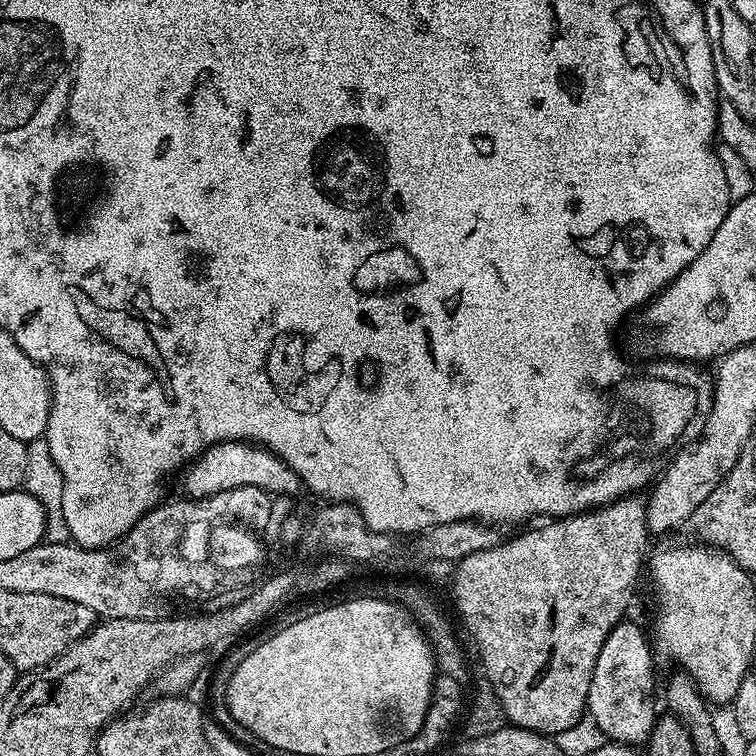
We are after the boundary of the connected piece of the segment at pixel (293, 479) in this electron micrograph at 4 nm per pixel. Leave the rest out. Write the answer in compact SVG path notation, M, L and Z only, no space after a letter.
M226 440L223 444L212 445L187 465L184 474L184 488L188 491L185 493L192 498L210 496L242 486L260 487L271 494L293 494L302 488L301 480L294 470L288 468L284 459L263 446L242 440Z

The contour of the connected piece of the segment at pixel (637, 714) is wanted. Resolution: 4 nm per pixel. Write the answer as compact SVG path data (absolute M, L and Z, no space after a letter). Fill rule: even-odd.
M621 620L602 642L598 662L594 662L594 678L590 678L587 715L597 723L598 729L609 741L618 744L644 746L656 724L658 715L658 680L652 669L654 648L644 632L632 621Z

